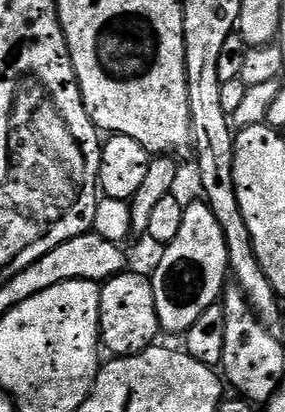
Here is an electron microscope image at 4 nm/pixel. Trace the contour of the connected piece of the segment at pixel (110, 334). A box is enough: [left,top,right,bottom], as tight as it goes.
[100,269,161,356]

